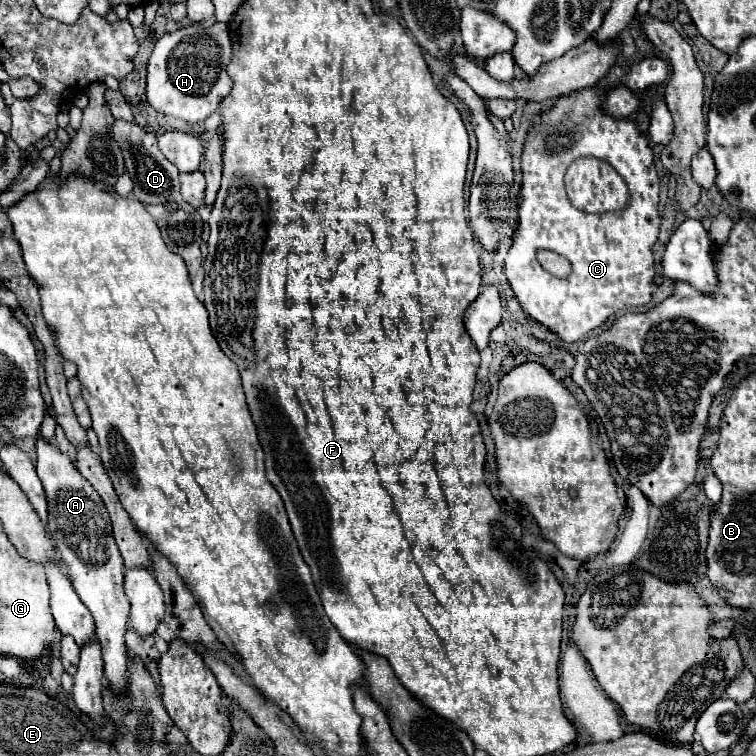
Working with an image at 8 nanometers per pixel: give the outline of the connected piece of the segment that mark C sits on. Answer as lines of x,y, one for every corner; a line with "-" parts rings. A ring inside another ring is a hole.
586,87
579,92
560,98
553,107
541,115
543,121
527,135
525,149
521,155
523,181
521,181
519,227
505,259
507,281
523,311
535,321
549,327
567,343
583,339
589,331
597,329
619,309
639,307
651,301
653,277
655,277
655,261
651,247
659,235
659,211
657,211
659,175
655,171
653,153
647,139
637,131
633,121
605,115
605,111
601,109
601,101
605,99
605,93
601,93
597,87
-
583,155
593,155
605,163
611,163
615,171
625,179
631,199
621,211
587,215
571,205
565,193
563,175
569,163
-
537,247
551,249
567,257
573,265
571,275
567,279
557,279
551,273
547,273
535,259

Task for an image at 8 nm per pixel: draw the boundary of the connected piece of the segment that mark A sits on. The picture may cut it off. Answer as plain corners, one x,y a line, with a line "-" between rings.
41,437
37,441
37,475
45,487
49,501
47,533
67,567
67,575
77,589
77,595
95,619
97,641
103,649
105,679
115,693
121,693
121,689
125,689
127,685
125,665
129,657
125,649
125,629
129,621
129,599
123,593
125,567
111,535
109,513
99,493
71,465
71,459
57,447
45,443

